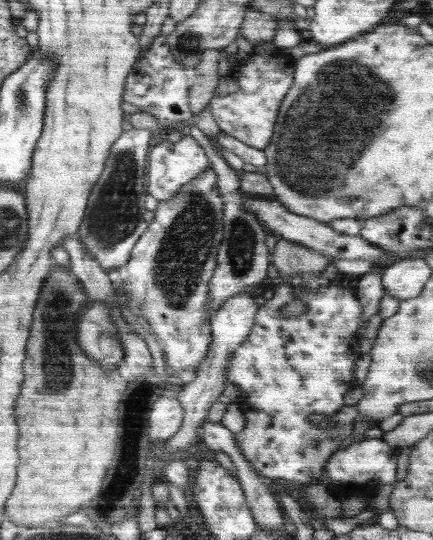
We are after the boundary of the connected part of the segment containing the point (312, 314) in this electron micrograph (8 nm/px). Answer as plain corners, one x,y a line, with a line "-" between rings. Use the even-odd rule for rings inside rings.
344,277
336,278
336,279
334,279
334,281
331,281
331,283
327,284
328,286
321,286
320,291
317,293
314,293
312,290
309,290
307,288
307,286
299,285
298,287
296,287
296,290
294,290
294,288
291,287
291,284
283,283
283,284
279,285
279,287
277,287
275,289
275,297
273,297
269,301
265,301
265,303
263,303
262,307
257,310
257,314
255,315
255,318
254,318
254,327
252,328
252,332
247,336
247,339
245,341
243,341
243,343
241,343
240,347
236,349
236,351
234,352
234,355
232,356
229,368
227,368
227,381
230,381
231,383
234,383
234,385
237,385
237,387
239,387
240,395
239,395
239,397
237,397
237,399
235,399
235,401
237,402
241,411
245,414
245,417
247,418
247,425
246,425
245,429
243,429
242,432
240,432
238,435
236,435
234,443
235,443
235,445
239,446
239,450
241,450
241,452
243,452
243,456
245,456
245,460
247,460
247,462
251,463
251,466
253,466
253,468
255,468
255,472
257,472
257,474
259,474
260,476
263,476
264,478
269,477
272,480
285,479
285,481
291,481
291,482
299,483
299,484
312,481
312,479
319,479
319,477
322,473
322,469
323,469
324,465
327,463
327,460
331,457
331,455
333,455
333,453
335,453
335,451
337,451
338,446
342,443
342,441
337,438
333,439
333,435
331,433
329,433
327,430
323,430
321,427
317,427
317,426
313,425
313,423
308,421
307,418
309,417
309,415
311,415
311,413
321,413
321,414
327,415
327,416
333,416
333,415
337,414
337,412
339,412
341,407
343,407
343,405
345,405
345,401
344,401
345,393
347,393
347,391
349,391
351,389
355,389
355,387
358,386
358,382
354,378
354,368
356,366
355,362
362,355
362,353
359,349
360,338
358,335
358,329
362,329
362,323
366,323
366,326
367,326
367,322
362,321
362,309
363,308
361,308
359,306
359,303
357,302
357,295
355,292
355,288
353,286
349,285
347,283
347,281
345,281
345,279
346,278
344,278
-
296,296
298,296
298,297
301,296
301,300
303,300
306,303
305,310
307,311
307,313
301,315
300,317
284,317
281,314
281,308
283,306
287,306
287,304
289,302
291,302
291,300
293,300

